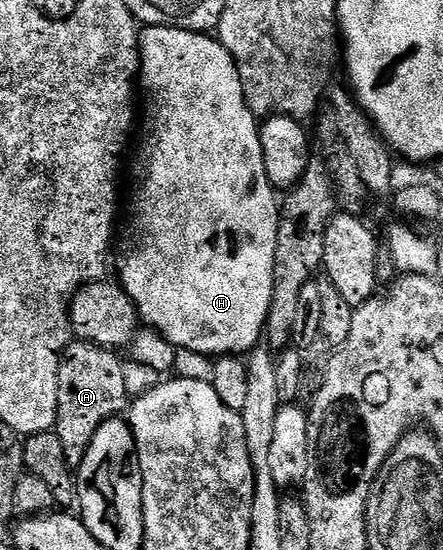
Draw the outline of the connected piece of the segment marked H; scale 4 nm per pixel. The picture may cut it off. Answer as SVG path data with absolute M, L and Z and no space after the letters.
M149 25L139 35L138 84L142 92L143 89L147 92L151 102L147 105L147 138L139 145L139 162L135 165L135 202L131 205L131 221L135 224L135 230L131 233L131 250L123 261L121 284L135 302L140 318L169 344L174 345L176 350L188 349L206 355L250 354L264 340L275 303L275 256L281 201L277 190L269 183L269 175L265 173L265 159L259 138L260 122L247 105L235 60L220 41L207 33L194 33L172 25Z

